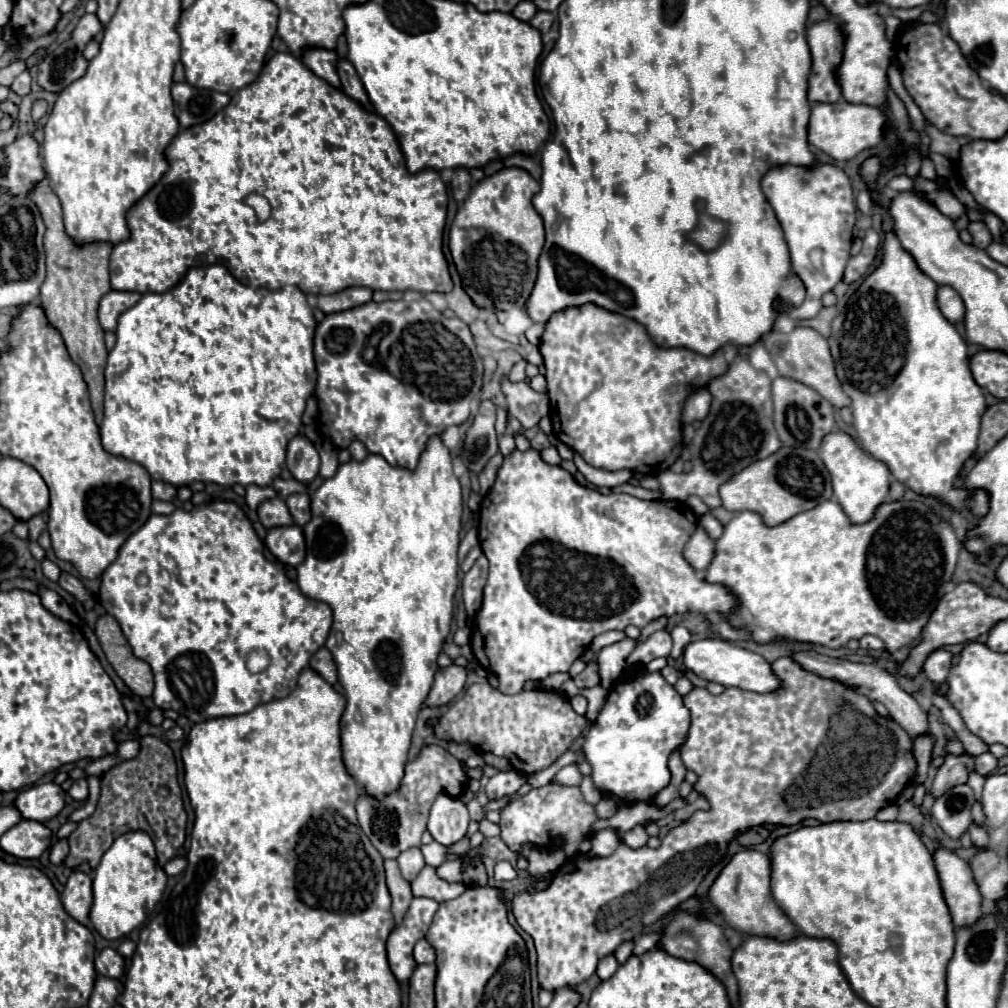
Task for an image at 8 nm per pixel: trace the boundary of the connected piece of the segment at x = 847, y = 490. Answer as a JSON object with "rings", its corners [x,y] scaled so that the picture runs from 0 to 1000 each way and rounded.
{"rings":[[[824,430],[818,434],[818,441],[813,445],[813,453],[818,457],[818,463],[824,469],[826,477],[826,493],[836,503],[838,511],[846,521],[860,519],[868,513],[872,501],[880,497],[884,467],[876,457],[870,457],[862,449],[858,449],[840,430]]]}

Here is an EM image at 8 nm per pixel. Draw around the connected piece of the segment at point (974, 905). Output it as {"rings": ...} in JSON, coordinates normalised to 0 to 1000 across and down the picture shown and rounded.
{"rings":[[[932,840],[926,852],[947,920],[963,918],[973,910],[973,888],[961,856],[939,840]]]}

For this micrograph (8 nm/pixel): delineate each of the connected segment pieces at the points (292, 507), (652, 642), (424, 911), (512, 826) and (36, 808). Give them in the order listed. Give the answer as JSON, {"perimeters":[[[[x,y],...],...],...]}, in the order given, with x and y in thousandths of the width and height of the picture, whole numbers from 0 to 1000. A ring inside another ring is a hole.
{"perimeters":[[[[293,489],[293,491],[287,491],[285,493],[285,501],[287,501],[287,507],[291,511],[291,517],[301,523],[307,519],[307,513],[309,513],[309,505],[307,505],[307,491],[299,491],[299,489]]],[[[658,624],[658,626],[650,626],[648,630],[642,632],[640,638],[632,640],[630,646],[624,650],[622,660],[624,662],[638,662],[640,658],[644,658],[650,652],[662,652],[666,648],[666,630]]],[[[422,890],[410,892],[398,918],[394,918],[388,924],[384,932],[384,949],[388,963],[396,975],[404,975],[410,961],[414,959],[408,943],[410,938],[424,928],[432,906],[434,906],[434,894]]],[[[549,775],[537,782],[530,782],[522,789],[497,803],[497,832],[505,842],[513,844],[517,836],[531,836],[535,840],[557,838],[563,848],[572,846],[572,838],[578,830],[586,828],[584,820],[592,813],[590,803],[578,795],[574,781],[557,781]]],[[[41,777],[23,783],[13,797],[23,813],[45,816],[57,811],[64,799],[64,785],[55,777]]]]}

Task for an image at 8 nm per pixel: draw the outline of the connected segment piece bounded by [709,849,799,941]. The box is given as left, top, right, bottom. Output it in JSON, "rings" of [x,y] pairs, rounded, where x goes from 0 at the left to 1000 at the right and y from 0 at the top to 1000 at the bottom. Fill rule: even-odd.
{"rings":[[[747,842],[731,846],[705,878],[703,894],[717,906],[719,914],[727,922],[739,928],[765,930],[771,934],[783,934],[787,930],[793,930],[791,920],[783,914],[783,910],[775,904],[775,900],[765,890],[765,850],[763,848],[757,848]]]}

